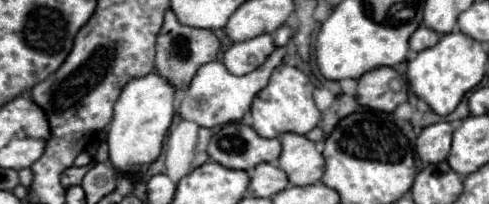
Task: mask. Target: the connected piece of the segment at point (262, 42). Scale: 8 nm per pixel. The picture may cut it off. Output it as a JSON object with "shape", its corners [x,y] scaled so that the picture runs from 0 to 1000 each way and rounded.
{"shape":[[[528,172],[511,201],[479,211],[454,279],[454,309],[474,368],[515,358],[528,319],[536,319],[564,250],[564,211],[556,172]]]}

